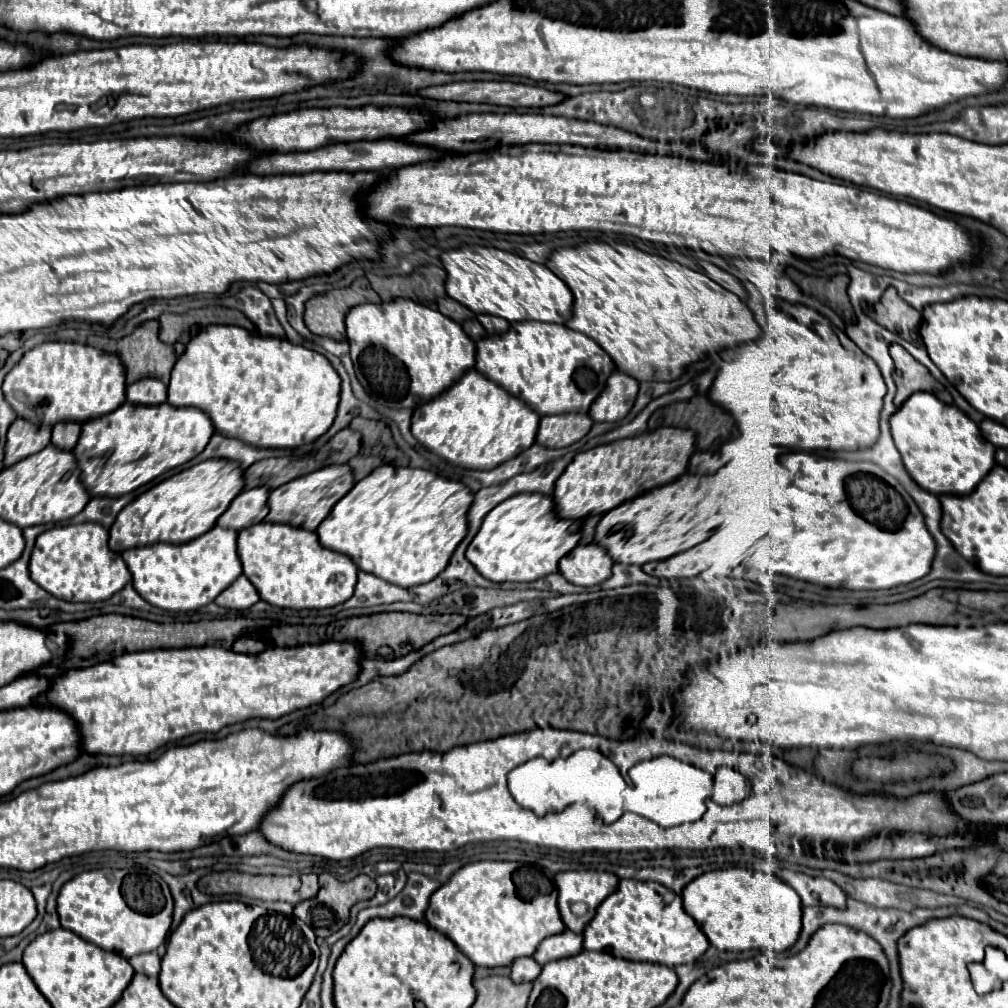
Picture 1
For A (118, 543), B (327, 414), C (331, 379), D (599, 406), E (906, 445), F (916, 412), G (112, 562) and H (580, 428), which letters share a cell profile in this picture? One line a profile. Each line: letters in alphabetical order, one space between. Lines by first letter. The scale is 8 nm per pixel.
A
B C
D
E F
G
H

